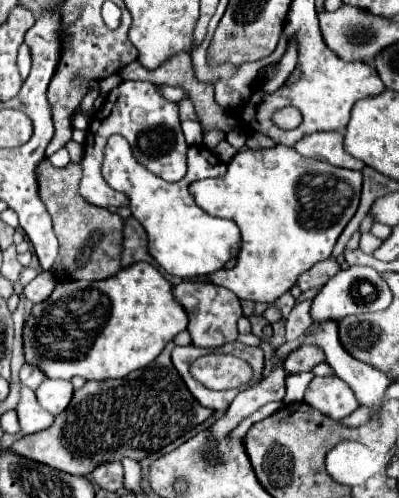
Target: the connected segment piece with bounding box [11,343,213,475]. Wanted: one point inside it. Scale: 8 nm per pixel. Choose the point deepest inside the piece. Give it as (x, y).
(136, 416)

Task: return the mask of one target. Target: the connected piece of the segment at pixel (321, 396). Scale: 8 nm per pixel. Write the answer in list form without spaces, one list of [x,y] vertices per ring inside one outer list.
[[[315,377],[309,383],[303,401],[331,419],[343,419],[359,407],[353,391],[339,377]]]

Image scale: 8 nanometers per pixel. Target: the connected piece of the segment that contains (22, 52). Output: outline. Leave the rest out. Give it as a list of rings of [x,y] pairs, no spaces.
[[[23,43],[19,47],[19,55],[17,55],[17,67],[19,67],[19,73],[21,77],[25,79],[29,75],[29,69],[31,69],[31,55],[29,55],[29,47]]]

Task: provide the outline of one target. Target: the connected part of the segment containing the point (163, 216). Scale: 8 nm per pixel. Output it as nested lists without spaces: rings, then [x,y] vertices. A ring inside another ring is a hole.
[[[113,135],[109,141],[107,141],[107,147],[105,147],[105,161],[103,161],[103,177],[105,181],[117,189],[117,191],[123,191],[129,195],[131,199],[131,215],[143,225],[143,229],[147,231],[147,237],[149,237],[149,255],[171,275],[177,275],[177,277],[193,277],[193,275],[209,275],[209,273],[215,273],[219,269],[225,267],[225,263],[231,259],[231,257],[237,257],[239,249],[241,249],[241,233],[239,233],[239,227],[233,223],[233,221],[227,221],[227,219],[219,219],[219,217],[211,217],[211,215],[205,215],[205,211],[201,207],[197,207],[197,203],[191,199],[187,187],[189,183],[197,181],[197,179],[207,179],[207,177],[223,177],[227,171],[227,165],[217,157],[213,155],[205,145],[193,145],[187,149],[187,175],[177,181],[177,183],[169,183],[165,179],[159,179],[157,175],[153,175],[151,171],[147,171],[145,167],[141,167],[131,155],[129,155],[129,143],[125,141],[125,137],[121,135]]]

